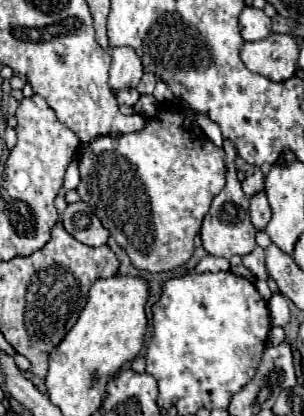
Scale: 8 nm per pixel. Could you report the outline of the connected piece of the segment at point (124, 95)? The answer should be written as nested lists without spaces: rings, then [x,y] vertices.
[[[122,89],[116,91],[116,101],[120,105],[136,105],[136,101],[140,99],[140,93],[136,89]]]

